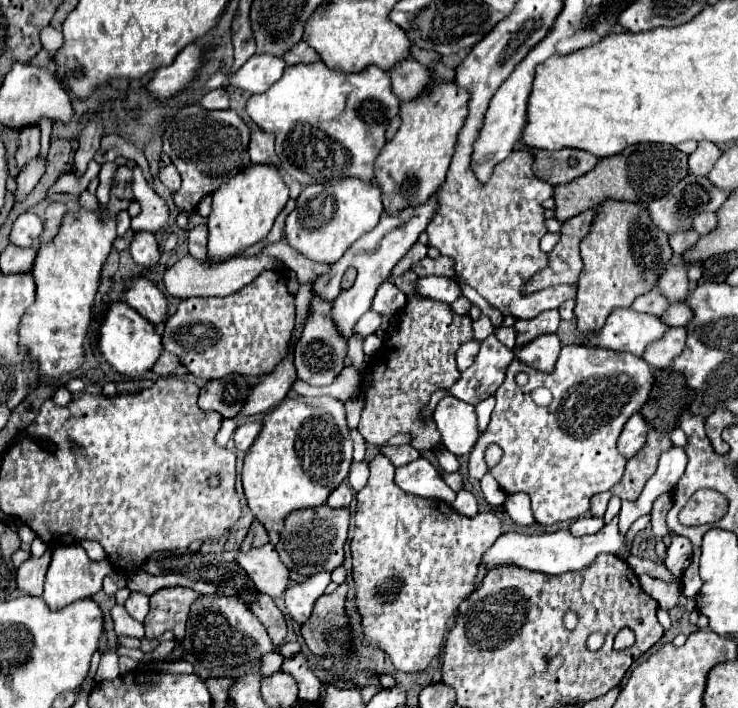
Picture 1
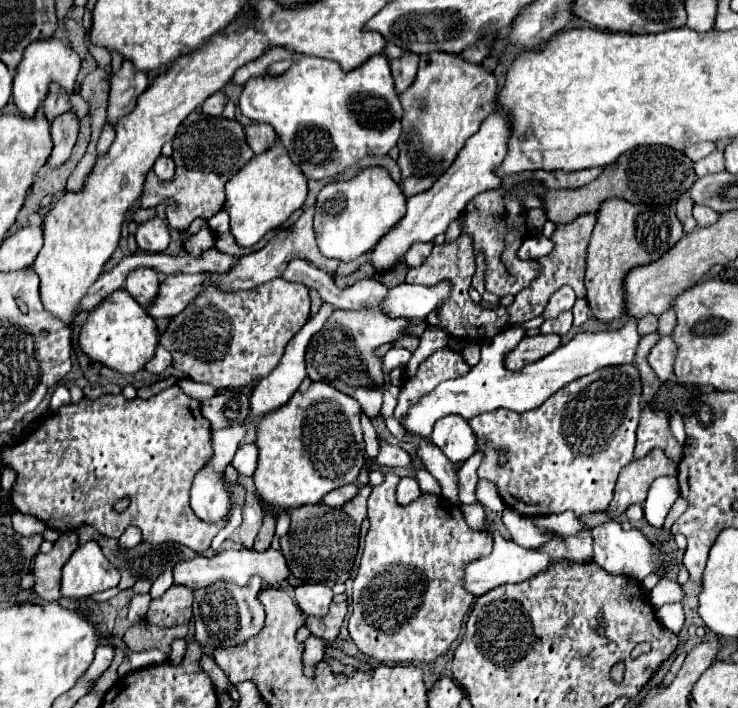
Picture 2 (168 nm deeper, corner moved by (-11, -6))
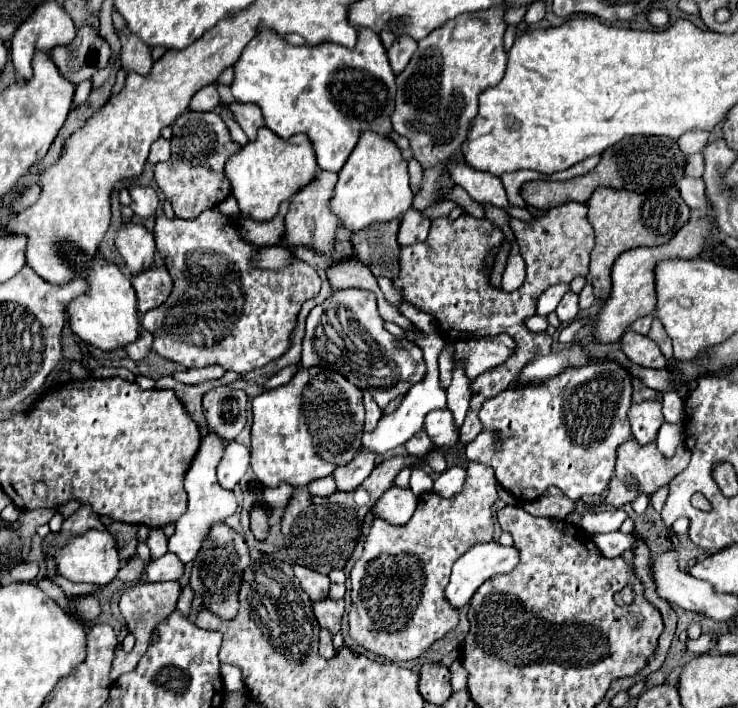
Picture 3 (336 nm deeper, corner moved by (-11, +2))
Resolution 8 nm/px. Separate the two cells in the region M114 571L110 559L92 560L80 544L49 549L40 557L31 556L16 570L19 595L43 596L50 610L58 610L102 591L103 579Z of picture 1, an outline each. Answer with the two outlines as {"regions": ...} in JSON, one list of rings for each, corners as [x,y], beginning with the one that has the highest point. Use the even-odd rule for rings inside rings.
{"regions":[[[[80,544],[61,546],[52,549],[51,563],[44,578],[45,603],[50,610],[58,610],[80,599],[91,598],[102,591],[103,579],[114,571],[110,559],[92,560]]],[[[52,549],[40,557],[31,556],[16,570],[16,582],[19,595],[42,596],[44,578],[51,563]]]]}

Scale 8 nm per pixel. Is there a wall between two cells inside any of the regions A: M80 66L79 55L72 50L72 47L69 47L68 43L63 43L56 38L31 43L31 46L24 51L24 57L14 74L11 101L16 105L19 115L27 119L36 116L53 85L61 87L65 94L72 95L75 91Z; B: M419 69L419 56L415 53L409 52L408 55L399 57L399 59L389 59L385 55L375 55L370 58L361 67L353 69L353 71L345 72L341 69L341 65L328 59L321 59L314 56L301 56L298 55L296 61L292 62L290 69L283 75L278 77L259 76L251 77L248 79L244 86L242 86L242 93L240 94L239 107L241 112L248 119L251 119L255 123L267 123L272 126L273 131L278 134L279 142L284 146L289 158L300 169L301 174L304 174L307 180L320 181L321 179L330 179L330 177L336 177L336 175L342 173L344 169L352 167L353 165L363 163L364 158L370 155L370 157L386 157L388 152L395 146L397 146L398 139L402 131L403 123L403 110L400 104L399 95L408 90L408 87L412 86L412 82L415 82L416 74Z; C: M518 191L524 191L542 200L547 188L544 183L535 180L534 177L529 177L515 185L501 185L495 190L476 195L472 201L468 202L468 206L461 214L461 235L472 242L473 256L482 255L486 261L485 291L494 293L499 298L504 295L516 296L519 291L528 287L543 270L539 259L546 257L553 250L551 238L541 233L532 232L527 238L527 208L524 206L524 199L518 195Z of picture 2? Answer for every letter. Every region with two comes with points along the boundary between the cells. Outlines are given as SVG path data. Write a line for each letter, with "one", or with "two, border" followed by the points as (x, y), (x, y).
A: one
B: two, border (389, 60), (390, 73), (395, 93), (398, 96)
C: two, border (526, 237), (519, 246), (518, 254), (525, 259), (535, 258), (538, 260)

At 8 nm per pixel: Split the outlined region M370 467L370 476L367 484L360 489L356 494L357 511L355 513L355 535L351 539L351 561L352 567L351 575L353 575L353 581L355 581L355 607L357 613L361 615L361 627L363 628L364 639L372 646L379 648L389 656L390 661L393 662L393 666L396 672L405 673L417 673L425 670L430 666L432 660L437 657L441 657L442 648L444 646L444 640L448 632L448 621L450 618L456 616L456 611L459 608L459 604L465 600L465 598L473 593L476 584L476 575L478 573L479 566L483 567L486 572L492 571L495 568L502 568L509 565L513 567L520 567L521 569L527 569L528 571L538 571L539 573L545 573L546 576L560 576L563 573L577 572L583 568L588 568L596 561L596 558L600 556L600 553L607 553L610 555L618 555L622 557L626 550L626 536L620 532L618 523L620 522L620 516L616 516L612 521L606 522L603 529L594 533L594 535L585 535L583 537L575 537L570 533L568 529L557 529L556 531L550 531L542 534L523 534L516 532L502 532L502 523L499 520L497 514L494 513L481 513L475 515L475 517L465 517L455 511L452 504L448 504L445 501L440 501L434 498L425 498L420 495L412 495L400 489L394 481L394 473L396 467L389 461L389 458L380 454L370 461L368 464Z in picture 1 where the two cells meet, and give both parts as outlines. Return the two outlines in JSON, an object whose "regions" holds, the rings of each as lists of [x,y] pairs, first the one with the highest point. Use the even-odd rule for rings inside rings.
{"regions":[[[[380,454],[376,455],[368,466],[371,471],[369,480],[356,494],[355,535],[353,535],[350,542],[351,561],[353,565],[351,575],[353,575],[353,581],[355,581],[355,607],[357,613],[361,615],[361,627],[363,628],[364,639],[389,656],[396,672],[417,673],[429,667],[434,658],[441,657],[444,640],[448,632],[447,622],[450,618],[456,616],[455,613],[459,608],[459,604],[475,590],[475,579],[478,573],[477,569],[480,566],[481,556],[502,535],[502,523],[497,514],[494,513],[481,513],[475,515],[475,517],[465,517],[465,515],[457,513],[452,504],[448,504],[445,501],[406,493],[394,481],[396,467],[389,461],[389,458]]],[[[616,516],[612,521],[606,522],[598,533],[583,537],[575,537],[570,533],[570,528],[557,529],[542,534],[502,532],[497,541],[483,553],[480,565],[486,572],[509,565],[528,571],[545,573],[546,576],[560,576],[563,573],[577,572],[592,566],[600,553],[622,557],[626,550],[626,536],[620,532],[619,522],[620,516]]]]}

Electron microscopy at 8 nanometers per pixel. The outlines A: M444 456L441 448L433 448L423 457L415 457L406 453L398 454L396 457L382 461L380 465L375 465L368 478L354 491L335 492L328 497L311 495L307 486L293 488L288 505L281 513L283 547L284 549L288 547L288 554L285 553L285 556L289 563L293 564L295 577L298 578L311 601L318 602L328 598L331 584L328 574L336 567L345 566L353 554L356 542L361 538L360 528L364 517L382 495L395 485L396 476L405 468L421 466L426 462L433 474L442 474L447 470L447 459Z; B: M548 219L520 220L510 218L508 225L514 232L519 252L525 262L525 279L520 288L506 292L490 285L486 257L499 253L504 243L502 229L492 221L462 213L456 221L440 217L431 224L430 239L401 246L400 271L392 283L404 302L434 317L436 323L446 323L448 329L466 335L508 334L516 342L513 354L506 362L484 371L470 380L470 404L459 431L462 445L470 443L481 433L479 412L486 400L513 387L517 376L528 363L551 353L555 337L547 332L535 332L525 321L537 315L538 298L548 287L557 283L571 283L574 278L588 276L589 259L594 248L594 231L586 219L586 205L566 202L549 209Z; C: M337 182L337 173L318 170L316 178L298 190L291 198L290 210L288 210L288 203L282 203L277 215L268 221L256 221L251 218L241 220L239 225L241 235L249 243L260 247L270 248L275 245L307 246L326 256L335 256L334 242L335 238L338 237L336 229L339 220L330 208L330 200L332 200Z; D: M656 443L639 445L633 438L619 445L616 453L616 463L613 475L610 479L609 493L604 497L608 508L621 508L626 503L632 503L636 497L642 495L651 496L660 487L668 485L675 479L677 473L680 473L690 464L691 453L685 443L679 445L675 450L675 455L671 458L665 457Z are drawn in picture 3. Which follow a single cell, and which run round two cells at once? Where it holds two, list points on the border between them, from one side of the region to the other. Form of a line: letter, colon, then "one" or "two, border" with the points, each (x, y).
A: two, border (293, 564), (308, 566), (327, 574)
B: one
C: two, border (289, 210), (284, 217), (284, 234), (280, 244)
D: one

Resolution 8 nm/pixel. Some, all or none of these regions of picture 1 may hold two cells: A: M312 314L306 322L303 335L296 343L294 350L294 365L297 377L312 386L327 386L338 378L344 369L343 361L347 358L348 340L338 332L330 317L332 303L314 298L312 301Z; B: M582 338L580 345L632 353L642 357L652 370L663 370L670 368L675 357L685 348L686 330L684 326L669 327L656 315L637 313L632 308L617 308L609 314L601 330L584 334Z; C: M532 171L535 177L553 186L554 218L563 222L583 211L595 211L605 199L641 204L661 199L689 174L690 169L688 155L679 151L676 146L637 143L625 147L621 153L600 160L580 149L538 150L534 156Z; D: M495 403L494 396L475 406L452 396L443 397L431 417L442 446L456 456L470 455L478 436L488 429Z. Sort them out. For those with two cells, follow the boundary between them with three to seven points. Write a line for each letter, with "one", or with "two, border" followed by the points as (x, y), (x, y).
A: one
B: two, border (670, 328), (659, 339), (654, 340), (644, 350), (642, 356)
C: two, border (600, 160), (583, 175), (571, 179), (567, 183), (559, 183), (553, 186)
D: two, border (474, 406), (473, 410), (476, 415), (476, 426), (479, 435)

